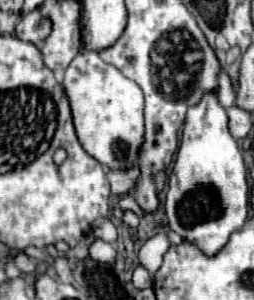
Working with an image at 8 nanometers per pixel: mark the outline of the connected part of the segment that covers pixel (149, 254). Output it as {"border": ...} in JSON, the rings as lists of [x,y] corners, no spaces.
{"border":[[[165,232],[155,234],[153,238],[149,238],[141,250],[139,250],[139,264],[149,272],[155,274],[163,262],[163,254],[169,250],[169,240],[165,236]]]}

